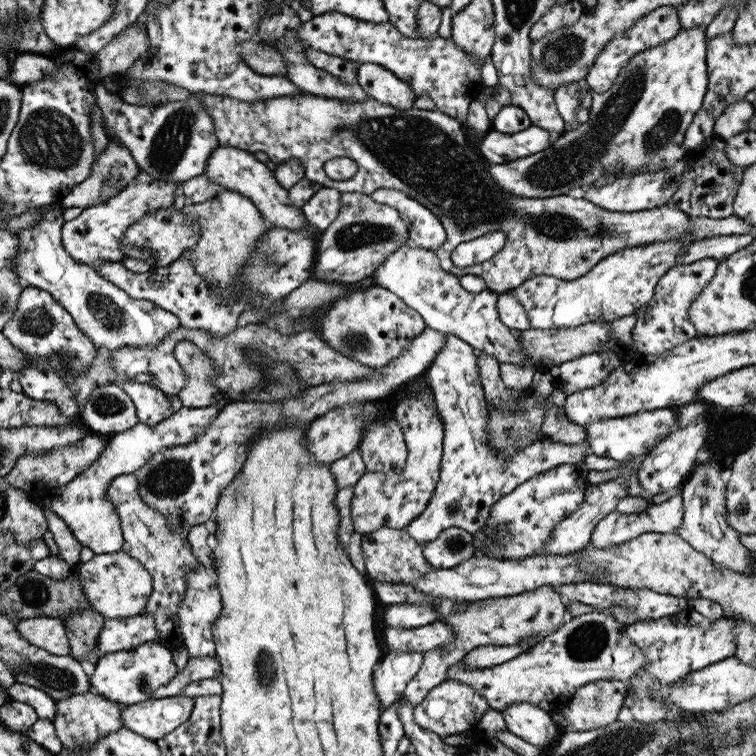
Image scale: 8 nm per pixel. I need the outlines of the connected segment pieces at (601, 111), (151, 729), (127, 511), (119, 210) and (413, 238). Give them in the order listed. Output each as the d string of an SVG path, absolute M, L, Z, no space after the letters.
M706 26L685 28L671 40L642 50L633 56L620 71L611 88L603 93L595 93L588 84L592 104L588 120L572 130L564 130L556 142L536 154L520 157L504 164L487 162L491 177L497 185L517 197L543 199L566 195L576 186L589 186L601 181L603 176L613 172L633 171L640 173L656 172L670 168L688 154L682 144L685 132L692 119L701 109L708 84Z
M174 695L168 698L148 699L126 705L122 710L122 725L131 732L156 741L182 726L194 710L193 698Z
M134 474L120 475L109 484L107 495L121 521L125 550L135 558L144 568L148 569L152 577L152 592L141 614L155 617L155 627L159 632L158 644L168 650L182 648L183 636L180 632L179 608L184 600L187 589L187 574L197 564L189 541L180 533L168 526L168 521L156 510L152 510L138 492L138 481Z
M140 169L135 181L127 184L123 191L100 203L85 208L81 214L62 225L62 245L68 255L83 266L94 266L98 262L122 262L124 256L120 250L120 241L130 224L134 224L146 212L154 212L171 206L176 200L178 183L161 181Z
M378 189L375 190L371 197L380 204L387 204L394 207L401 216L401 219L410 228L409 244L413 249L424 248L424 250L438 251L442 244L446 241L446 231L442 226L441 220L438 216L434 216L429 208L423 204L416 202L412 197L406 196L403 192L394 189Z

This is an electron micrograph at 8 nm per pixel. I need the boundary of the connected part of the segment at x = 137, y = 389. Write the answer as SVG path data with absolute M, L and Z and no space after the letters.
M120 379L115 384L122 387L133 400L140 423L153 427L173 415L169 397L159 388L130 379Z

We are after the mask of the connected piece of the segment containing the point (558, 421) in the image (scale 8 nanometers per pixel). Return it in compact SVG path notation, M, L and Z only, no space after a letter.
M552 405L546 412L541 424L545 438L562 444L580 444L585 441L586 429L570 422L565 416L565 407Z

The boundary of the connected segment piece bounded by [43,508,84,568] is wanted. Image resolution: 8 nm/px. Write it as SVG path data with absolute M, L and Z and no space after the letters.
M44 508L44 516L47 521L47 528L53 534L53 538L59 548L59 557L76 568L80 560L80 553L83 549L81 542L72 534L68 525L60 516L54 514L52 510Z

